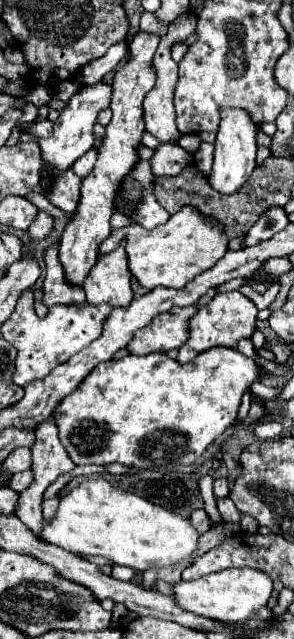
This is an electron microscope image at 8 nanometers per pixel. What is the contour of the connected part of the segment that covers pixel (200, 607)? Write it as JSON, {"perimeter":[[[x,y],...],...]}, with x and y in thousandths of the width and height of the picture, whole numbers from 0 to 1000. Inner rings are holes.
{"perimeter":[[[762,890],[667,909],[605,909],[585,915],[585,925],[592,941],[626,956],[755,975],[803,975],[837,969],[884,950],[912,947],[912,937],[925,931],[925,906],[912,906],[912,900],[891,900],[891,894],[871,890]]]}

